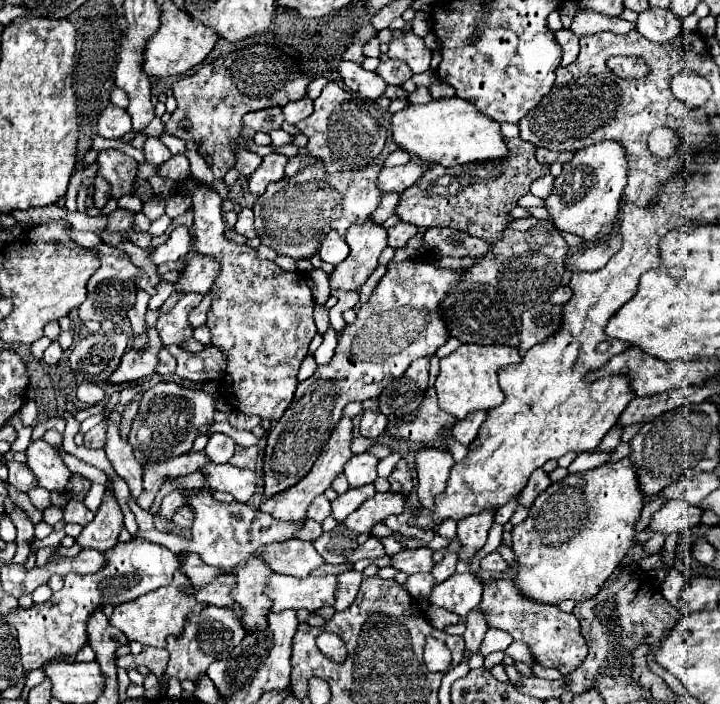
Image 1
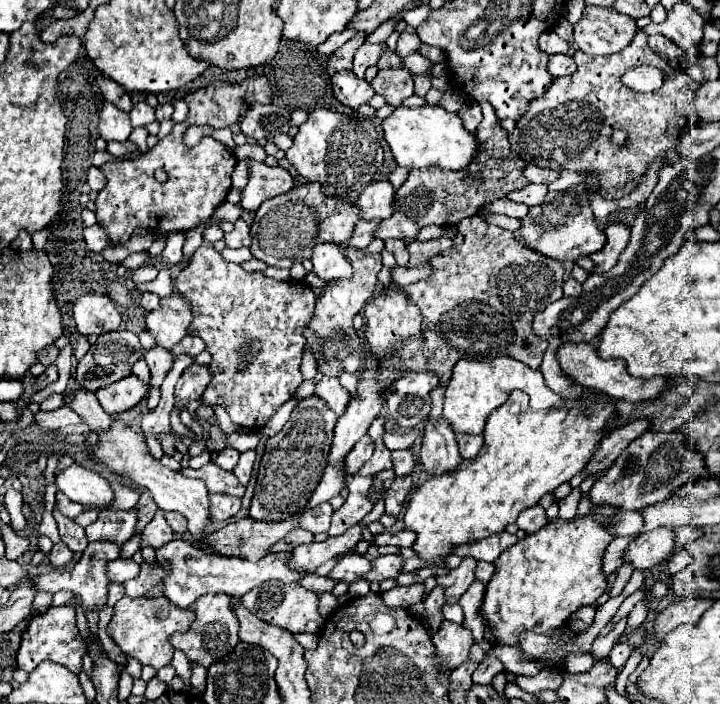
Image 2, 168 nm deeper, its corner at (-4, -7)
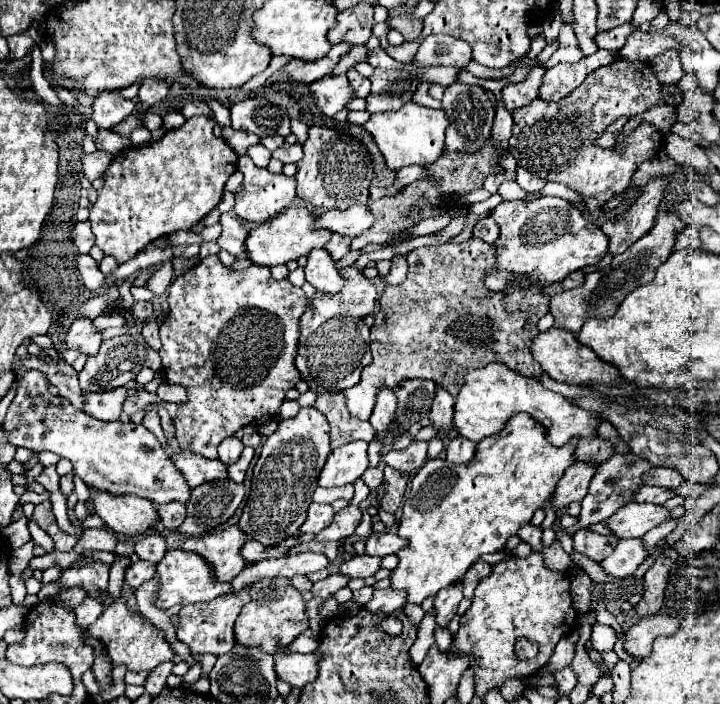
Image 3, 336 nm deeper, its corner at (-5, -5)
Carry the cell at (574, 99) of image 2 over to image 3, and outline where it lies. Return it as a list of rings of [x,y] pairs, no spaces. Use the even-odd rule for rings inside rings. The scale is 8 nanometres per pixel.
[[[616,58],[612,64],[598,68],[596,72],[590,72],[586,80],[576,88],[576,92],[570,92],[566,98],[558,102],[546,102],[540,96],[532,100],[524,108],[516,108],[512,112],[514,116],[514,126],[512,126],[512,138],[508,152],[516,158],[518,166],[528,168],[530,172],[538,174],[540,178],[548,182],[560,182],[566,184],[574,190],[578,190],[584,196],[588,212],[596,218],[600,214],[600,208],[614,196],[620,194],[628,188],[630,176],[638,168],[640,162],[654,158],[662,148],[663,135],[656,130],[654,124],[650,122],[640,122],[640,126],[630,134],[626,148],[620,152],[620,156],[610,156],[610,150],[594,146],[594,140],[600,138],[600,134],[620,116],[640,116],[648,112],[654,106],[666,104],[662,98],[662,82],[658,80],[654,68],[650,62],[630,62],[626,58]]]

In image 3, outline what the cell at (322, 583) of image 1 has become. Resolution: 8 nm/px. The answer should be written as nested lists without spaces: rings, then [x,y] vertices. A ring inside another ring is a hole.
[[[284,576],[274,578],[262,578],[254,586],[250,586],[250,602],[242,608],[234,632],[236,642],[244,646],[256,646],[260,644],[264,652],[274,654],[274,650],[280,646],[288,646],[300,632],[308,628],[308,616],[306,616],[306,600],[302,594],[292,586],[292,582]]]

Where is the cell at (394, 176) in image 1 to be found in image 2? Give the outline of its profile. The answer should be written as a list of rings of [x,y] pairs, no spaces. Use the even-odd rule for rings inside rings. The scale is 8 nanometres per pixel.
[[[387,180],[371,182],[355,202],[355,206],[359,208],[359,218],[361,220],[389,218],[393,214],[393,196],[395,188]]]

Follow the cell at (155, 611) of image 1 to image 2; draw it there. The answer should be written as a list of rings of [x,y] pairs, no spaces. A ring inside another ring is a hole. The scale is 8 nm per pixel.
[[[123,596],[115,604],[115,614],[109,622],[109,636],[113,642],[131,658],[137,658],[141,664],[163,668],[173,660],[173,646],[167,646],[167,638],[175,632],[187,630],[193,622],[195,614],[191,610],[181,610],[175,604],[167,602],[167,598],[127,598]]]

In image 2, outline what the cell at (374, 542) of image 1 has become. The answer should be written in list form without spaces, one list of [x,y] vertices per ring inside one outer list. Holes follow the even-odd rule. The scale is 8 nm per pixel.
[[[345,554],[335,564],[335,568],[327,574],[333,582],[355,582],[359,580],[367,570],[371,568],[371,562],[359,554]]]

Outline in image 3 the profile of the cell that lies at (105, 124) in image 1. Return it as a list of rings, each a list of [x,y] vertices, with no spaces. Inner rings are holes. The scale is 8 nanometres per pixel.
[[[100,94],[96,96],[92,104],[92,120],[96,122],[98,128],[112,130],[116,124],[126,120],[134,112],[136,104],[132,100],[126,100],[118,94]]]

